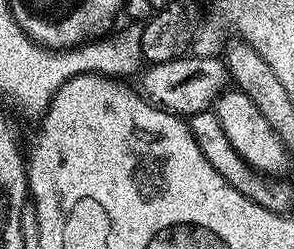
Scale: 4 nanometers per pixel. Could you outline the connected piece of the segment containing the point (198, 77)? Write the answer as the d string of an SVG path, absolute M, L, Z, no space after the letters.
M183 55L164 63L147 64L137 81L137 88L147 101L186 119L211 108L231 84L230 72L221 56L196 57L193 55Z

